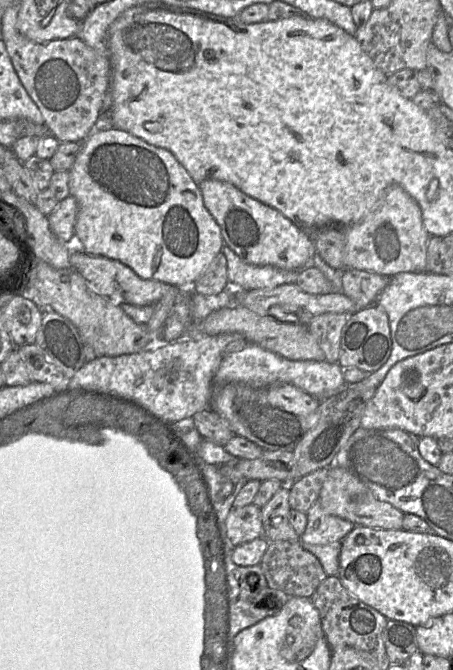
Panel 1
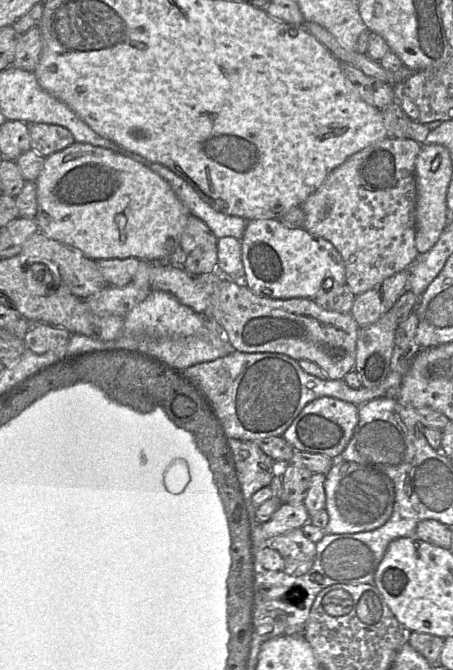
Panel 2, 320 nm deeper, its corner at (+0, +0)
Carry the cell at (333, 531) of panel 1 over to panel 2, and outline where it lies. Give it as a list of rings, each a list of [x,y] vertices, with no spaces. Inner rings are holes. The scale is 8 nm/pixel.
[[[333,459],[334,464],[326,476],[325,495],[329,521],[325,534],[351,534],[375,530],[384,525],[393,513],[395,502],[395,487],[393,481],[382,470],[372,466],[362,465],[340,459]]]

